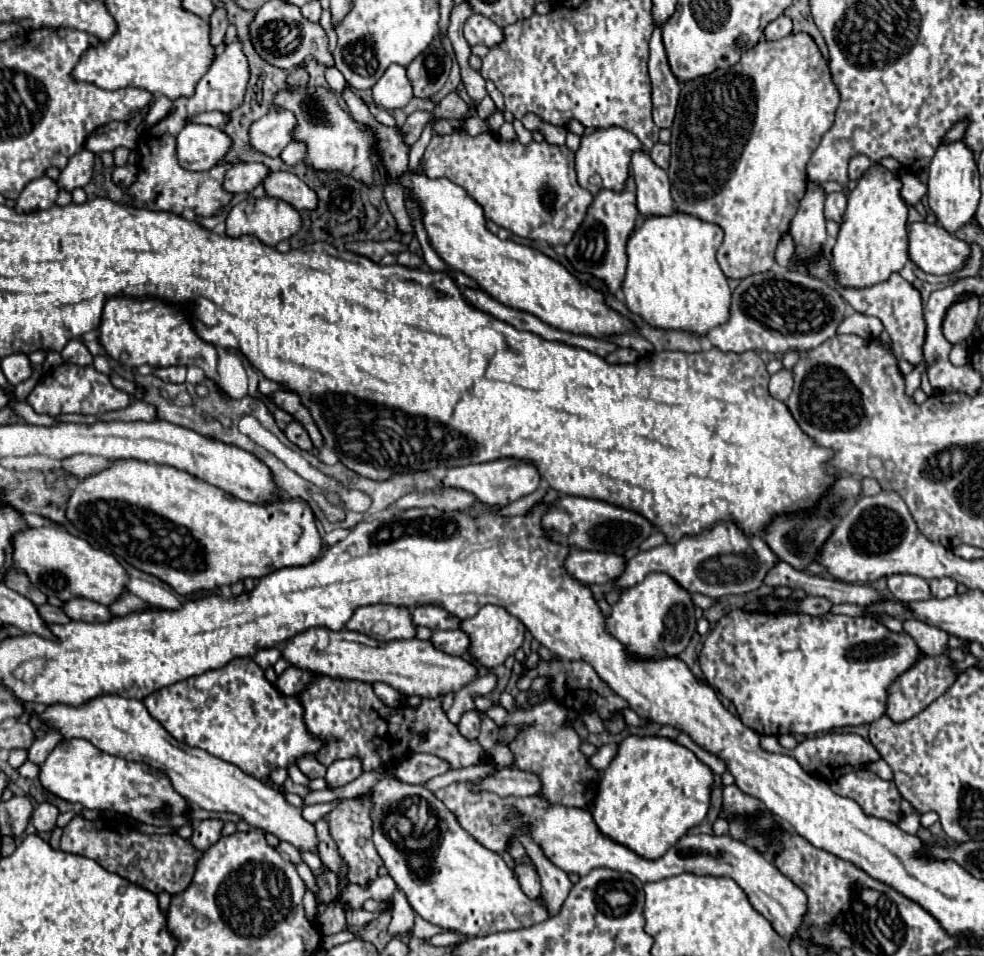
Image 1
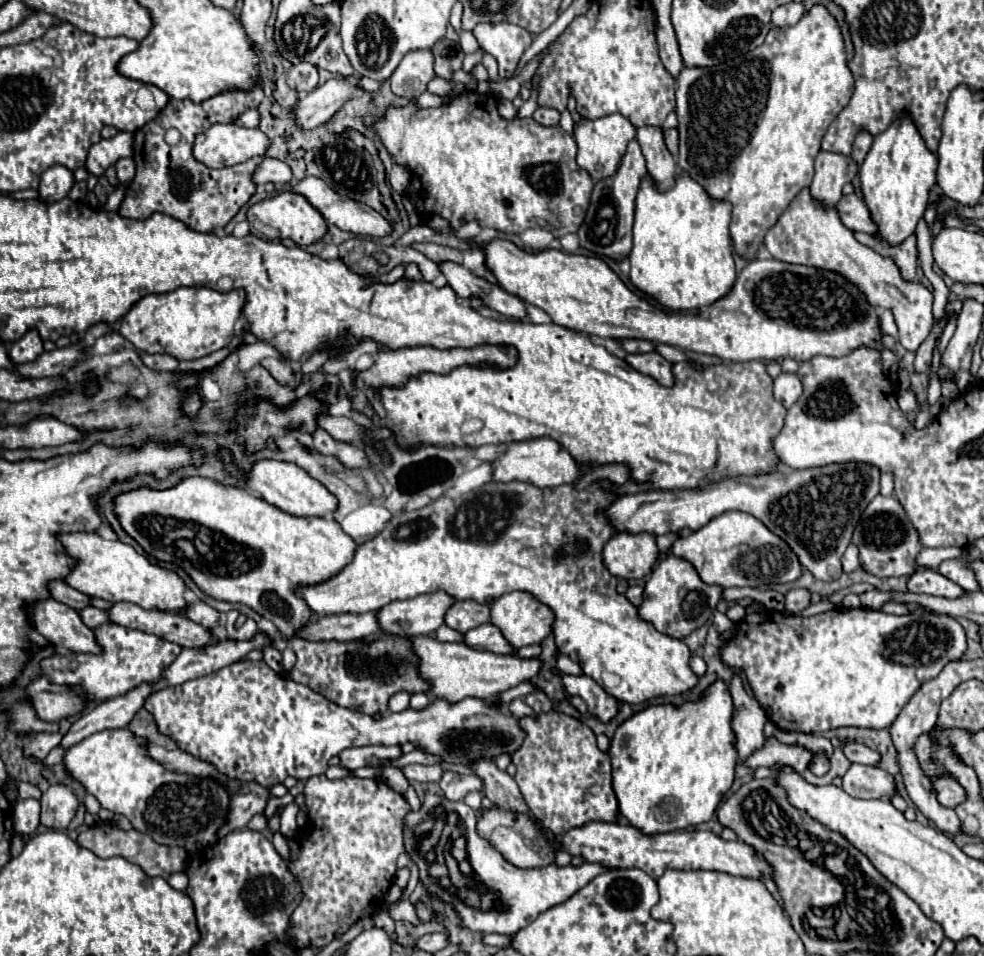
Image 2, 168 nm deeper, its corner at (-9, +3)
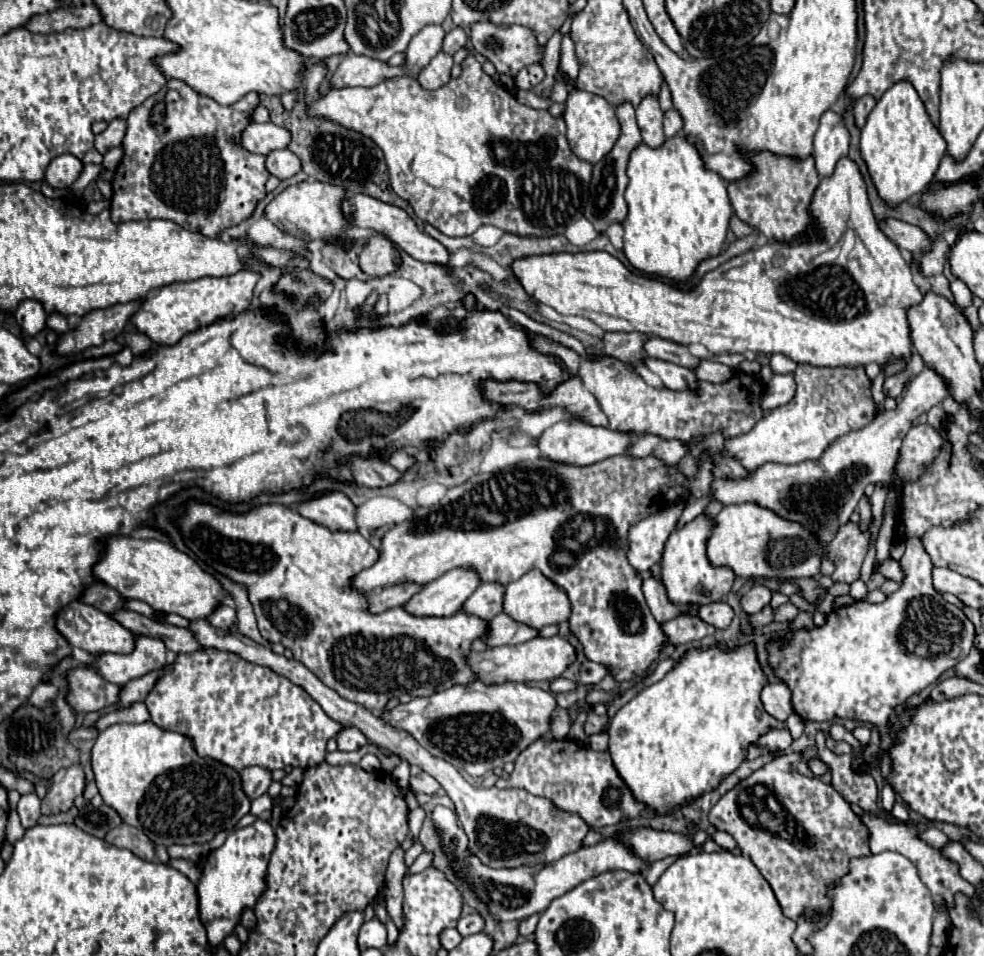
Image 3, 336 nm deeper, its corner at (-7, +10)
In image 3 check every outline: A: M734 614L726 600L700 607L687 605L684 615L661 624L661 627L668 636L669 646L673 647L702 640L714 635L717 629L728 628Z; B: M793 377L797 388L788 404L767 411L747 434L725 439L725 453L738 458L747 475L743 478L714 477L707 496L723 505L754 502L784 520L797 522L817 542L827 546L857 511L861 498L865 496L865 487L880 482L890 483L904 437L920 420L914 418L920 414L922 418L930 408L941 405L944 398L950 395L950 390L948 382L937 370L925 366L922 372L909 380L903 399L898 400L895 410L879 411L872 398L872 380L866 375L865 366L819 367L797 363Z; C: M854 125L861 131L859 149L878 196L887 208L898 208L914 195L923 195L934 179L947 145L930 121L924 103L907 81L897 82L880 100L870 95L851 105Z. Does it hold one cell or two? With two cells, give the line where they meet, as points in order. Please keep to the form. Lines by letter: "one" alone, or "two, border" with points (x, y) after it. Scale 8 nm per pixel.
A: two, border (697, 607), (696, 614), (702, 620), (717, 628)
B: two, border (878, 410), (867, 425), (838, 437), (814, 460), (791, 464), (768, 461), (747, 471)
C: two, border (877, 101), (869, 112), (865, 123), (859, 129)

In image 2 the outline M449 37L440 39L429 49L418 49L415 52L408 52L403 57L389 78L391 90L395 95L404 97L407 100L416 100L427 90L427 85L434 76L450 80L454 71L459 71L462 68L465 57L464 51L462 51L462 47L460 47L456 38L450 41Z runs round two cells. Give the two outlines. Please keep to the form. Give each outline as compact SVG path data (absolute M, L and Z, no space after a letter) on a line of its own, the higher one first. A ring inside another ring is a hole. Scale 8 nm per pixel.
M449 37L440 39L431 47L435 57L435 76L442 77L444 80L450 80L454 71L462 68L465 57L457 39L453 38L453 41L450 41Z
M432 48L408 52L389 78L391 90L399 97L416 100L435 76Z

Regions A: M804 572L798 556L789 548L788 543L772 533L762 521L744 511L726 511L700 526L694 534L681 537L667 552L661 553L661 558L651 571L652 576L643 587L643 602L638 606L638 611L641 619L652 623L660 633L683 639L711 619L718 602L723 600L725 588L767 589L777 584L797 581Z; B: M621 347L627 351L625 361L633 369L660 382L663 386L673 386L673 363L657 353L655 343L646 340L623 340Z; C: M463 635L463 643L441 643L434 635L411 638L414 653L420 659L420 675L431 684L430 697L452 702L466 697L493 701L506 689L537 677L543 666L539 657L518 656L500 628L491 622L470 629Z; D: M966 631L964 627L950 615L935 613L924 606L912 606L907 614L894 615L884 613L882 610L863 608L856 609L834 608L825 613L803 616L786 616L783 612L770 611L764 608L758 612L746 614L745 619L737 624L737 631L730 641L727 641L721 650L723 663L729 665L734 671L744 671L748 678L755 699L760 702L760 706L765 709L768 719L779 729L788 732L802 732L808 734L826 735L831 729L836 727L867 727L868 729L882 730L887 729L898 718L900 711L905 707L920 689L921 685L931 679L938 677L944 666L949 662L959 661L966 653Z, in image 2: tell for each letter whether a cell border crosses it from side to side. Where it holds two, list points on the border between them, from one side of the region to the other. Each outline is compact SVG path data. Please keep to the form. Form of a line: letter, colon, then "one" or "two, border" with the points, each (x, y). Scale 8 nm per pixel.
A: two, border (661, 558), (669, 553), (682, 556), (695, 568), (702, 580), (725, 587)
B: two, border (656, 352), (642, 352), (628, 354)
C: two, border (464, 643), (479, 650), (488, 650), (496, 653), (515, 653)
D: one

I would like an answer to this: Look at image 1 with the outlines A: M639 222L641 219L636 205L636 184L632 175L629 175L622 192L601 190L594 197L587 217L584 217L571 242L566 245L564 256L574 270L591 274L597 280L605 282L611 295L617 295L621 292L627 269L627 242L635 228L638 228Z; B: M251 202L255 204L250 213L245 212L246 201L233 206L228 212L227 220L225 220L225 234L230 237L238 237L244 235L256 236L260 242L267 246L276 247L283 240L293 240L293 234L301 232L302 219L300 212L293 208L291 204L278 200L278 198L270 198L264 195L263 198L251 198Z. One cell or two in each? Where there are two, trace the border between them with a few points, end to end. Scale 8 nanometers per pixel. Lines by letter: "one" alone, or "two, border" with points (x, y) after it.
A: one
B: one

